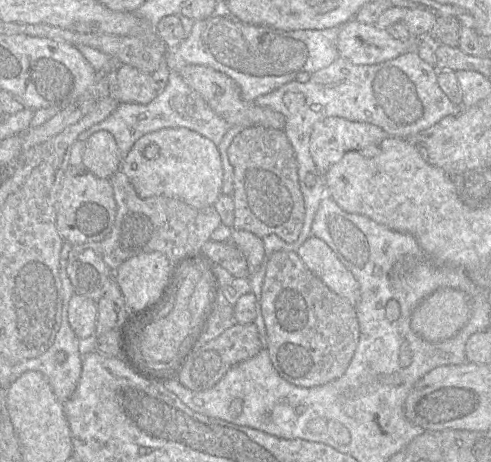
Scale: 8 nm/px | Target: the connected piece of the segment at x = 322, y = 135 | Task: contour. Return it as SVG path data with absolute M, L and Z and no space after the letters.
M326 117L314 124L309 140L309 151L317 170L324 176L348 151L360 151L365 157L373 157L371 150L364 149L378 147L387 136L388 134L377 125L341 117Z

